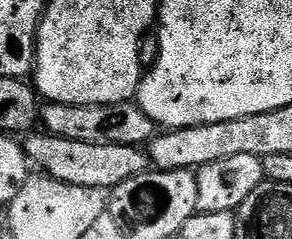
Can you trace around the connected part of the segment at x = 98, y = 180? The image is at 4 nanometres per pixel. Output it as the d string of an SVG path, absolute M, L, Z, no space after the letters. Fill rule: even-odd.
M32 133L23 140L27 158L41 167L45 176L70 185L111 189L130 177L138 177L149 170L150 160L140 147L126 145L86 145L82 141L66 141L57 135ZM36 162L36 163L35 163Z

